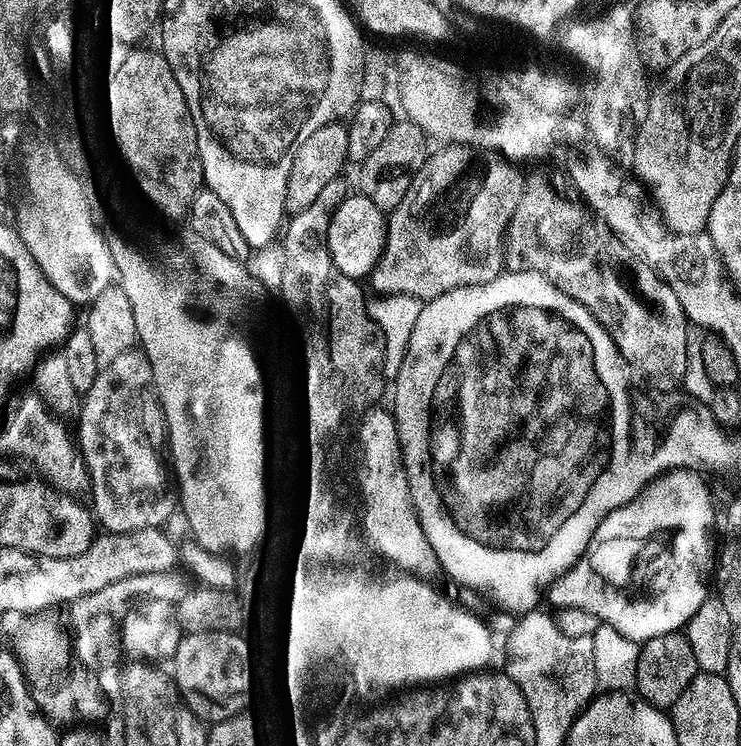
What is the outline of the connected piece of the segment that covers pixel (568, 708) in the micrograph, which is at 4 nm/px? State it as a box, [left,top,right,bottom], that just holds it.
[507,610,598,730]

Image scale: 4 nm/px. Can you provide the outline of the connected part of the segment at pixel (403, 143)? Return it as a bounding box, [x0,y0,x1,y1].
[358,118,430,210]

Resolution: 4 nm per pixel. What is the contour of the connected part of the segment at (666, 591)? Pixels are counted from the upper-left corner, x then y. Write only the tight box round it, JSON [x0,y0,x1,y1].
[546,468,718,642]

